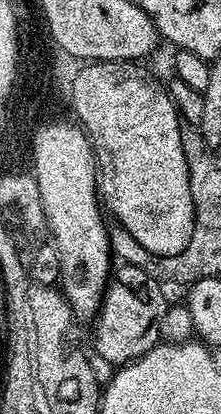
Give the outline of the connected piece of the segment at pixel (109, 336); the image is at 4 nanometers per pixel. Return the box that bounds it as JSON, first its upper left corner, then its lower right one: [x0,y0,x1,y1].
[92,264,168,368]

